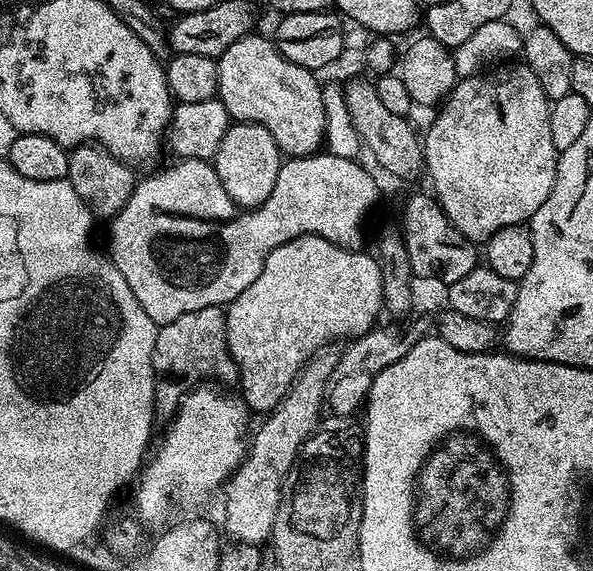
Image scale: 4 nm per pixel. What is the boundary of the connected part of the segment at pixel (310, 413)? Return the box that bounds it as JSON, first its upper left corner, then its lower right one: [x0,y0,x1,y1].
[222,345,341,545]

